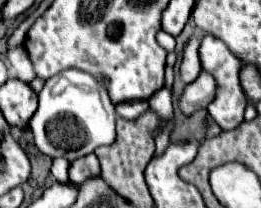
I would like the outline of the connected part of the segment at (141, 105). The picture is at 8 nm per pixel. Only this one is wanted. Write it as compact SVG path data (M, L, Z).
M125 100L125 102L119 102L117 106L117 114L121 116L121 118L137 118L137 116L141 116L143 112L147 112L147 108L149 108L149 104L147 104L147 100Z

